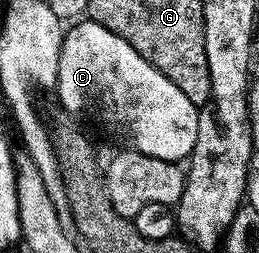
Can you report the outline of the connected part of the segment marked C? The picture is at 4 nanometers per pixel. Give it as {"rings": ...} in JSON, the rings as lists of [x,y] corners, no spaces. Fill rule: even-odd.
{"rings":[[[89,18],[79,19],[65,29],[60,50],[60,70],[58,71],[58,86],[56,95],[63,109],[71,114],[87,112],[90,116],[99,116],[106,123],[110,132],[123,136],[129,147],[140,154],[148,154],[152,158],[182,162],[187,159],[196,146],[196,126],[198,125],[199,109],[152,62],[145,60],[120,34],[112,34],[100,22]]]}

